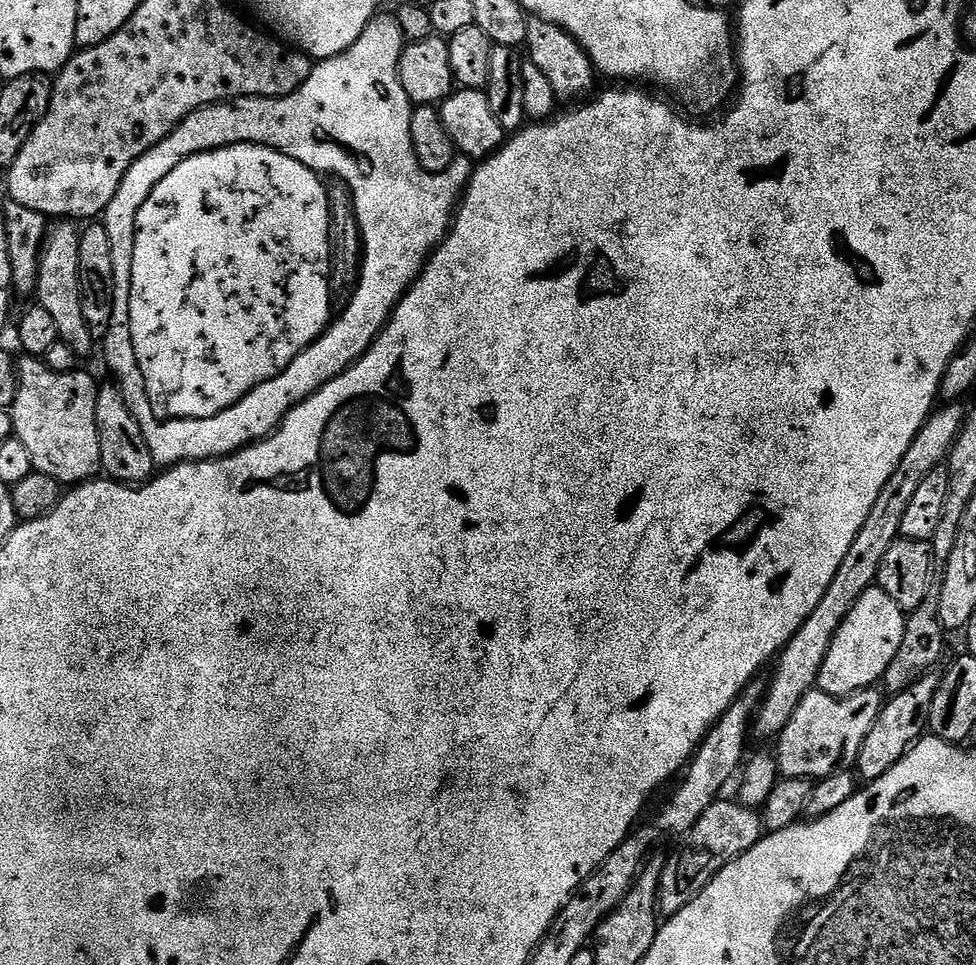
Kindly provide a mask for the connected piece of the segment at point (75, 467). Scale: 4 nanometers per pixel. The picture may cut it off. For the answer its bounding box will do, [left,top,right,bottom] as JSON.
[11,356,101,486]

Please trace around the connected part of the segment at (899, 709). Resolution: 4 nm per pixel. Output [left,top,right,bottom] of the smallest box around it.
[854,675,939,782]

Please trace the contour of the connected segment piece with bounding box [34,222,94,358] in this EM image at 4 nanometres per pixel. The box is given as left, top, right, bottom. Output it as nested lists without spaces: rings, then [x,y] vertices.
[[[60,222],[49,231],[44,250],[40,253],[40,273],[34,293],[39,307],[46,309],[54,318],[58,326],[60,343],[70,346],[77,357],[84,358],[92,352],[94,341],[90,330],[86,326],[86,318],[82,318],[82,294],[80,293],[80,267],[78,266],[78,246],[80,232],[72,222]]]

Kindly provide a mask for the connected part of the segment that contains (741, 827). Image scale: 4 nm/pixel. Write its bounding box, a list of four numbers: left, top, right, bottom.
[658,798,764,918]

